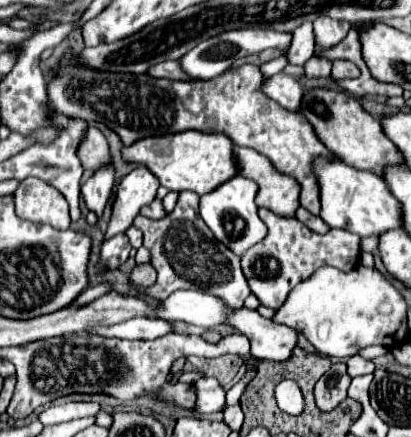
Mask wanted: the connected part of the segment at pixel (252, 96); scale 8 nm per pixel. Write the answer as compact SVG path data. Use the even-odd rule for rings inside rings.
M72 48L64 52L60 58L54 76L48 80L48 96L54 106L54 110L70 116L70 118L80 118L84 122L104 122L110 130L114 130L124 146L134 144L140 138L154 136L158 134L172 134L172 132L182 132L182 130L204 130L204 132L222 132L226 134L234 144L238 146L248 146L264 154L278 172L288 174L298 180L302 186L300 190L300 204L312 212L314 216L320 214L320 192L318 192L318 182L312 174L312 162L316 156L326 156L330 150L318 140L314 128L310 122L300 114L300 112L288 112L282 110L274 100L266 98L260 92L264 76L258 66L254 64L242 64L236 70L228 70L220 74L218 78L212 78L210 82L182 82L176 86L168 86L168 80L154 80L148 74L118 74L118 72L104 72L104 70L94 70L78 62L76 54Z

